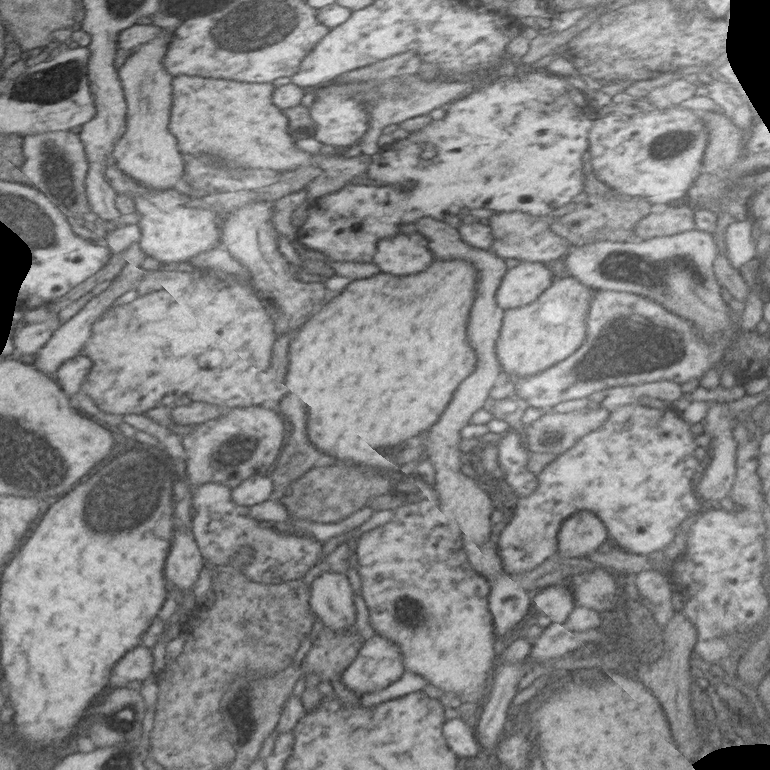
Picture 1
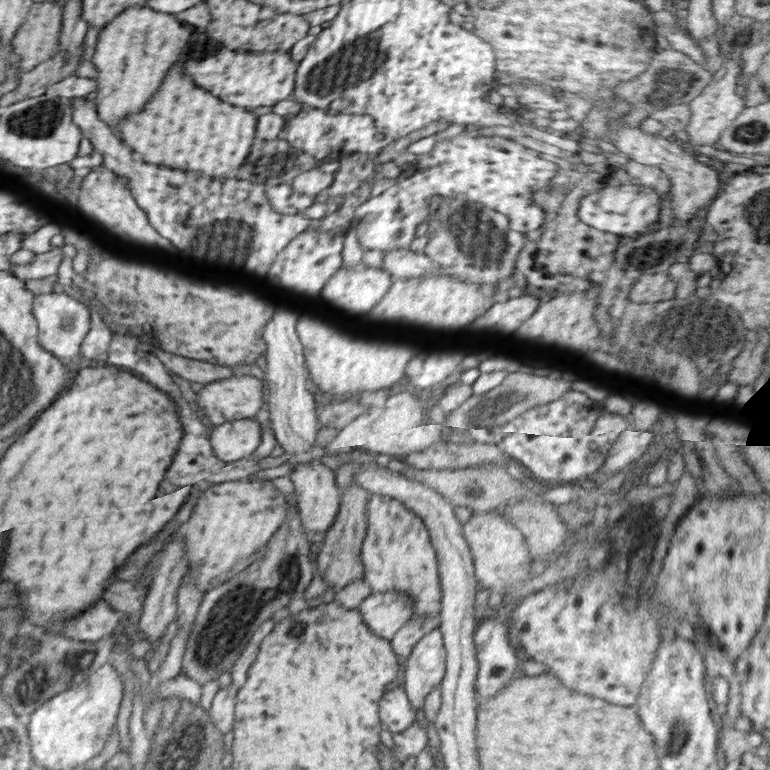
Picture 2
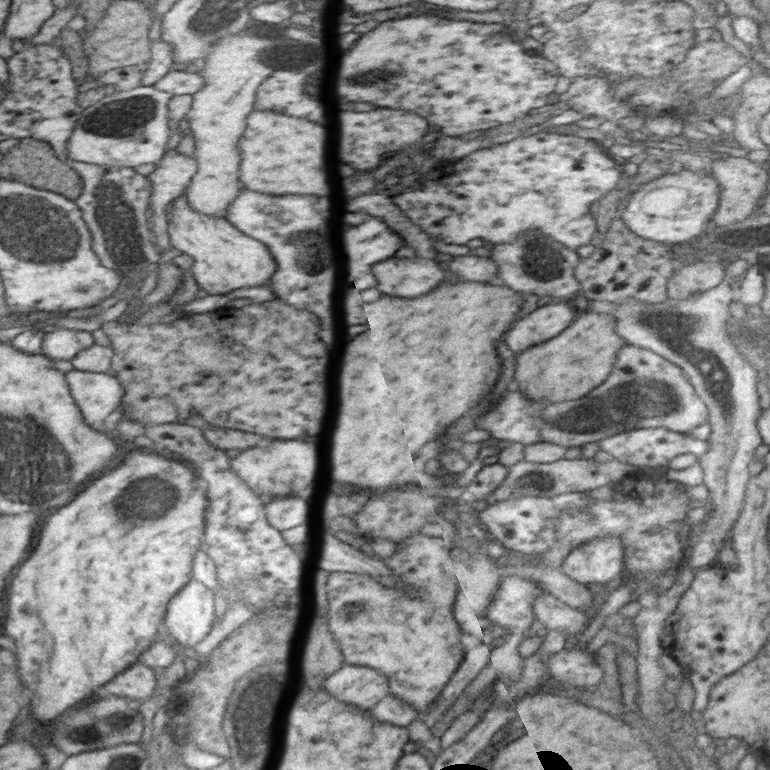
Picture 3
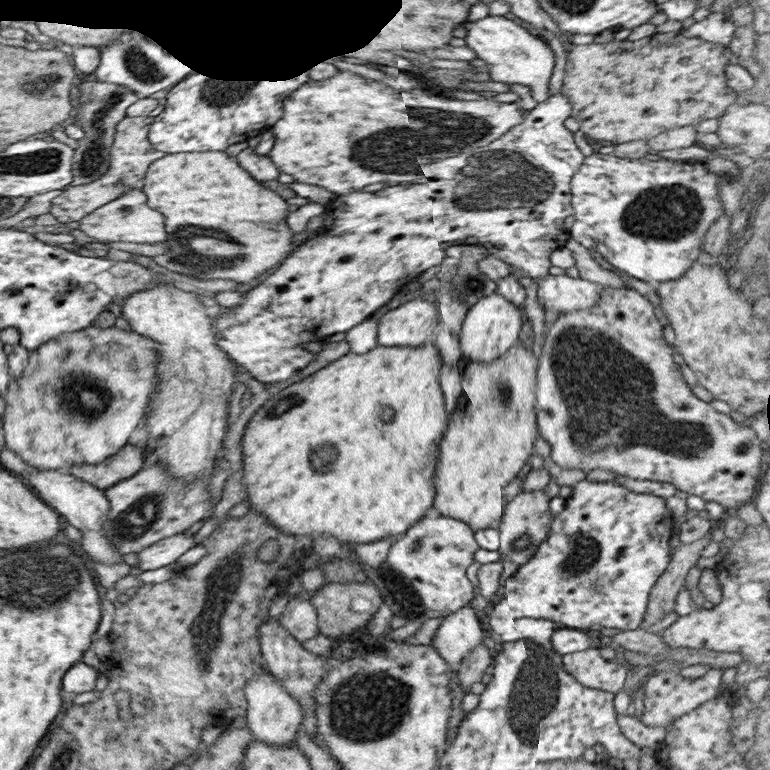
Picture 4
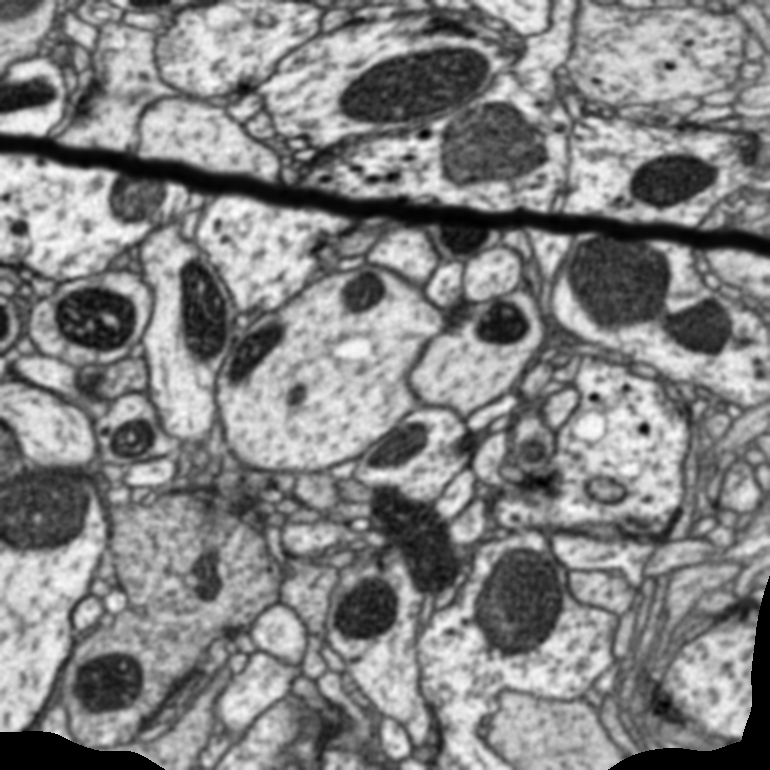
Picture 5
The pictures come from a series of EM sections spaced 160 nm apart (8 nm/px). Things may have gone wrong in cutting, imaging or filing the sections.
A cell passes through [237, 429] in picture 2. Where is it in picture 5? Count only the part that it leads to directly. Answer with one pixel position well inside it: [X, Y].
[154, 473]

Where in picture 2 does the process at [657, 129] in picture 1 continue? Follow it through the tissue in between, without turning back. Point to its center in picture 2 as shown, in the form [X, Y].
[624, 211]

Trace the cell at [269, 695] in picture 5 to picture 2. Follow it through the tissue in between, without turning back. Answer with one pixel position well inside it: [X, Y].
[386, 615]

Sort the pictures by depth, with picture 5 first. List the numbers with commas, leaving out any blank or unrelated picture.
5, 4, 1, 3, 2

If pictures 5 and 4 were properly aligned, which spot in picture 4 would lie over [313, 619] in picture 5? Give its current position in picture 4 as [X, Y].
[308, 725]

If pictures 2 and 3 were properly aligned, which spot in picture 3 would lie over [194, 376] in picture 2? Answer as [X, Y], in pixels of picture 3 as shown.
[250, 446]

